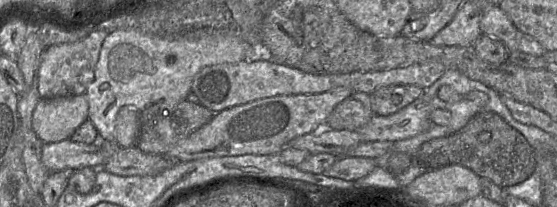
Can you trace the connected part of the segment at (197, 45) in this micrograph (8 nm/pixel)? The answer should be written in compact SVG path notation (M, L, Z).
M201 28L174 37L158 37L135 29L116 30L105 38L95 68L94 80L85 95L89 104L88 120L96 127L101 138L115 140L116 117L121 107L130 105L138 111L154 103L180 103L189 97L195 75L204 67L238 63L258 58L259 50L233 29Z

